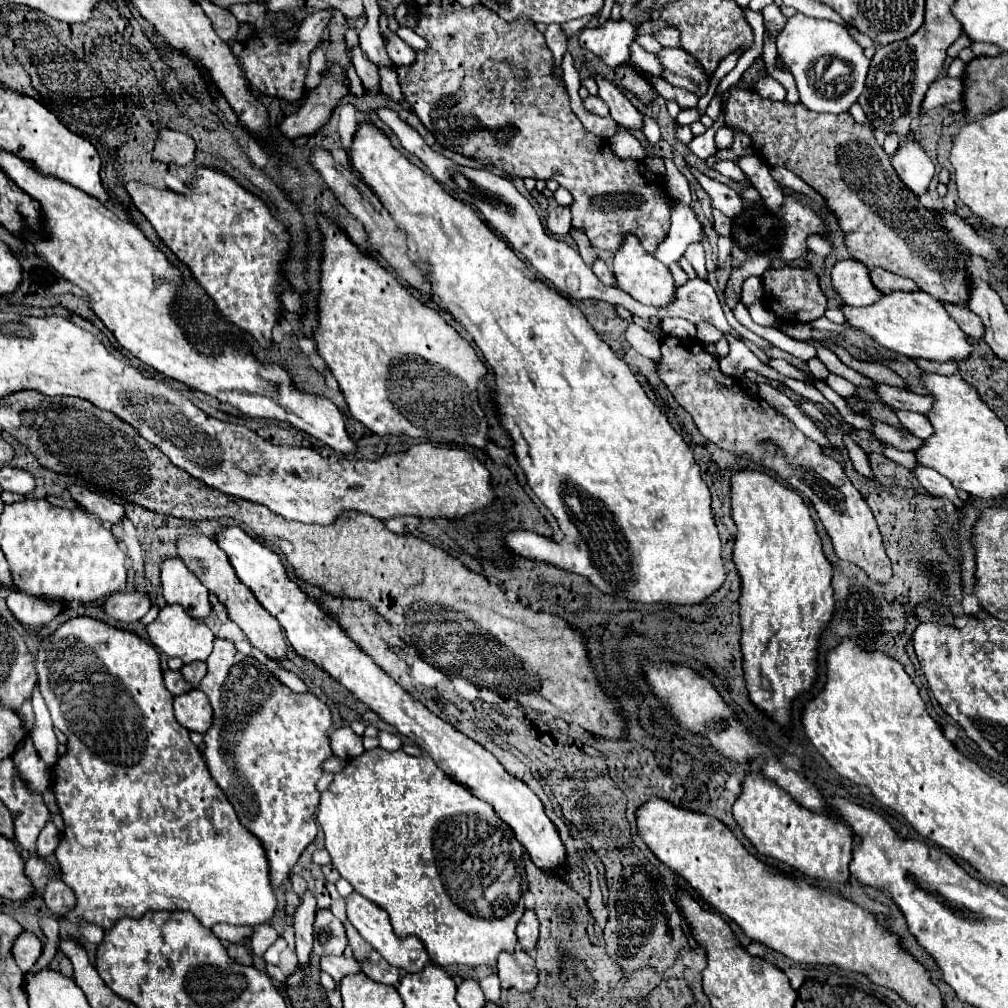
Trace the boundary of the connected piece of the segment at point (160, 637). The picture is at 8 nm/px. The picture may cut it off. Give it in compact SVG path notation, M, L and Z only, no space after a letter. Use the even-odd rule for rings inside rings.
M165 605L157 619L147 625L147 633L149 633L149 639L153 641L153 645L163 651L165 655L169 657L179 657L183 663L191 663L191 661L205 661L211 653L211 647L213 647L213 631L203 623L203 621L197 621L193 617L187 615L187 611L179 605Z

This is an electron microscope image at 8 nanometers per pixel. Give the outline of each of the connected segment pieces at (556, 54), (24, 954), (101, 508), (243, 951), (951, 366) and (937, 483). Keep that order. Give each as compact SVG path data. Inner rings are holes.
M549 25L547 31L545 31L545 43L549 47L549 51L553 53L553 63L555 63L555 77L563 73L561 69L561 61L563 61L563 55L567 51L567 37L565 33L561 31L559 25Z
M23 931L19 935L19 939L15 941L15 947L13 947L13 955L15 955L15 961L17 961L19 969L23 973L27 973L37 963L41 951L43 951L43 945L37 939L37 935L33 935L29 931Z
M67 485L67 491L71 493L71 497L87 511L95 513L101 521L109 521L109 523L117 523L119 519L125 517L125 511L119 503L103 497L103 495L97 495L85 487L79 487L79 485Z
M229 945L229 947L227 947L227 951L229 951L231 959L235 959L237 963L253 965L253 955L249 953L249 949L247 949L247 947L243 947L243 945Z
M917 361L917 365L927 371L927 373L941 373L941 375L955 375L959 369L957 369L957 363L931 363L931 361Z
M919 465L913 473L915 473L915 477L919 479L919 483L921 483L931 495L949 499L949 501L955 505L955 509L963 509L963 507L965 507L965 503L963 503L959 491L957 491L957 489L943 477L943 475L939 475L937 471Z

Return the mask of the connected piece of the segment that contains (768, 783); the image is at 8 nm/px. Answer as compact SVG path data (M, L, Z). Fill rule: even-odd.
M751 771L745 775L741 795L733 803L733 817L759 853L787 863L799 869L803 875L821 881L849 881L853 833L835 813L827 815L827 811L809 811L795 803L795 799L787 795L787 791L783 791L775 781Z

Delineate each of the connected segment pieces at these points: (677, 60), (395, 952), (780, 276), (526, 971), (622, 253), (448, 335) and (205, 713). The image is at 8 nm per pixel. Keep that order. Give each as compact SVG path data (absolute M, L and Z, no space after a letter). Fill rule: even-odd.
M663 47L657 53L663 65L663 79L675 87L683 87L697 97L703 97L709 87L709 77L703 71L701 63L689 55L685 49L669 49Z
M353 893L351 897L347 897L347 917L349 921L353 923L353 927L359 931L359 935L371 943L375 947L375 951L379 951L391 965L399 967L399 969L405 969L407 973L417 973L425 967L425 963L429 961L429 955L421 943L421 939L417 937L405 937L405 939L399 939L395 933L393 933L393 927L389 923L389 915L379 909L375 903L371 903L369 899L361 897L359 893Z
M783 267L777 271L763 273L763 305L773 311L783 321L815 321L825 315L827 309L827 297L819 289L817 275L809 269L795 269L795 267Z
M515 949L513 953L503 951L499 955L497 975L507 987L513 987L517 991L531 991L537 985L535 959L523 949Z
M625 235L623 245L615 253L613 259L613 273L617 279L617 285L623 287L633 299L637 299L643 305L653 305L653 307L667 307L675 301L675 281L669 273L669 269L657 261L653 255L645 253L643 247L639 247L639 241L633 235Z
M319 217L319 223L323 231L320 267L323 293L315 343L319 355L339 381L351 415L375 435L405 435L445 445L471 445L485 451L489 423L479 403L477 387L485 379L487 369L473 347L435 309L415 299L391 271L381 267L365 251L359 251L339 227L325 217Z
M193 689L187 695L175 697L173 707L175 707L177 721L183 727L187 727L189 731L205 733L213 723L211 703L209 703L207 695L203 695L203 691L199 691L199 689Z

